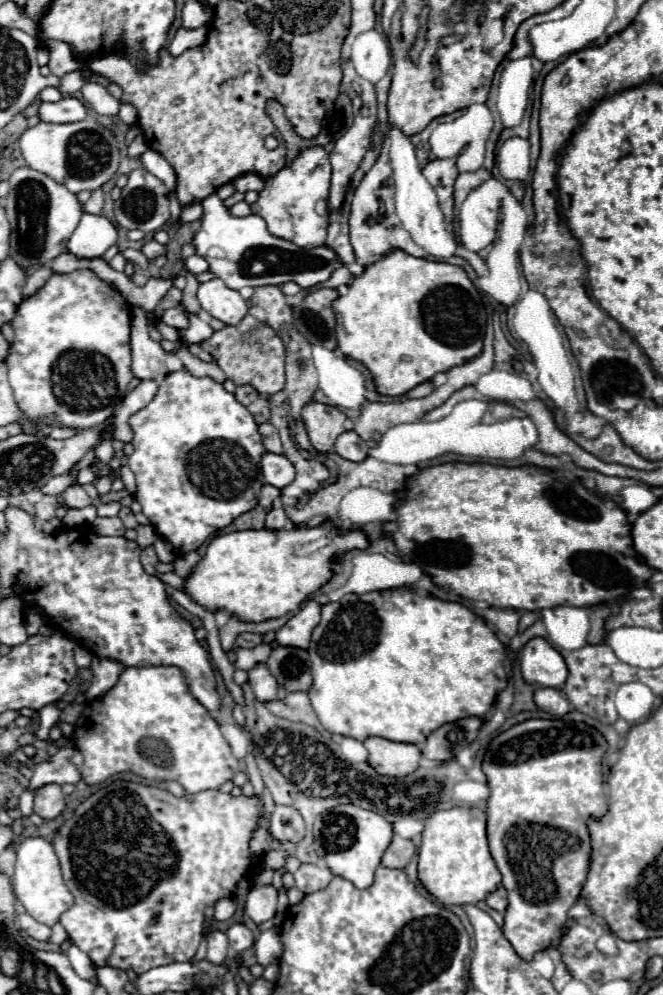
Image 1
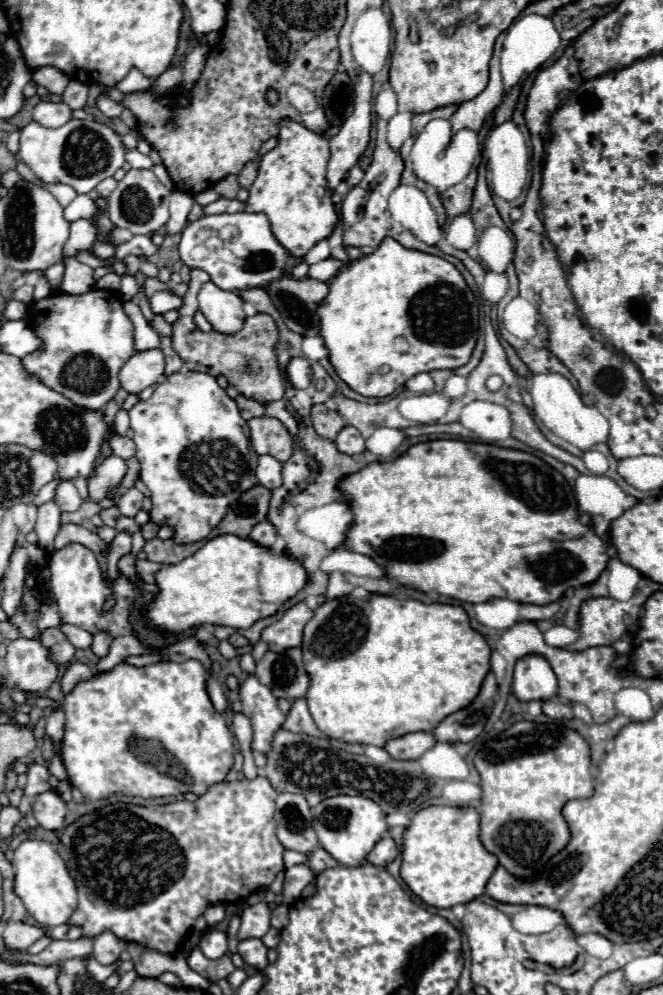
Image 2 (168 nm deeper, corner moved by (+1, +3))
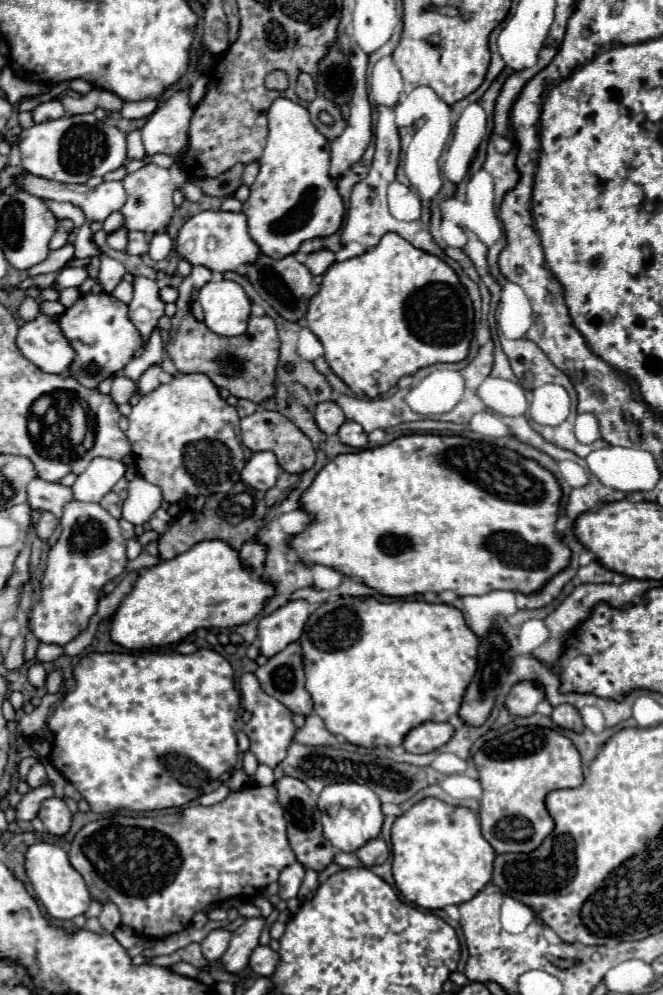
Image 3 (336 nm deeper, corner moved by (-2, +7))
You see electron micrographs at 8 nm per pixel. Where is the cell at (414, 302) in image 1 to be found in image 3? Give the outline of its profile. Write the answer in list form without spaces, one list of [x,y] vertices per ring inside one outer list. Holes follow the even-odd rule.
[[[387,233],[371,251],[329,265],[321,275],[319,291],[309,301],[305,321],[323,343],[325,361],[335,375],[353,393],[377,397],[397,385],[403,375],[413,375],[421,367],[463,361],[473,337],[473,303],[445,261],[415,249],[397,233]]]

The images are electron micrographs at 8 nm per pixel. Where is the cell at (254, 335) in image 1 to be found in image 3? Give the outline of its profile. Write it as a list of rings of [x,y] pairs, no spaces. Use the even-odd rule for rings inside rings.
[[[193,267],[193,271],[183,277],[179,285],[179,299],[175,301],[177,313],[171,317],[171,339],[167,343],[167,355],[175,363],[179,373],[205,373],[215,387],[227,389],[229,395],[237,399],[249,399],[253,403],[263,403],[265,399],[275,395],[273,379],[275,367],[279,359],[279,339],[277,327],[271,317],[251,317],[249,329],[245,335],[239,337],[221,337],[207,329],[205,323],[197,321],[191,315],[191,303],[197,299],[199,289],[211,281],[211,271],[203,267]]]

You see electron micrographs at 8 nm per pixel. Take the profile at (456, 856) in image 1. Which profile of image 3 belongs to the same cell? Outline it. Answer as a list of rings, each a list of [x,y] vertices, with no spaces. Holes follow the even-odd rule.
[[[425,797],[395,819],[391,827],[393,879],[399,893],[423,907],[443,909],[475,897],[493,873],[495,851],[481,835],[477,815],[467,807],[451,807],[435,797]]]

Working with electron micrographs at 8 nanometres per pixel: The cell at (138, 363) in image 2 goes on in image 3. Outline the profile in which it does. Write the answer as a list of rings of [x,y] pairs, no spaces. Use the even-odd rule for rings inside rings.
[[[115,377],[109,395],[115,401],[115,405],[123,405],[123,403],[129,401],[129,397],[133,395],[135,389],[137,389],[137,383],[135,381],[131,381],[127,377]]]

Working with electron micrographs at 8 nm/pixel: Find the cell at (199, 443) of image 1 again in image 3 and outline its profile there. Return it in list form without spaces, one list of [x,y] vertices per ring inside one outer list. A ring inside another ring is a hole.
[[[175,375],[173,383],[159,385],[155,391],[143,395],[129,415],[127,439],[131,441],[137,471],[149,483],[161,487],[165,501],[179,501],[183,495],[211,495],[227,493],[239,481],[239,473],[247,463],[247,451],[241,443],[235,423],[221,419],[221,415],[237,415],[237,411],[221,399],[219,389],[207,375]]]

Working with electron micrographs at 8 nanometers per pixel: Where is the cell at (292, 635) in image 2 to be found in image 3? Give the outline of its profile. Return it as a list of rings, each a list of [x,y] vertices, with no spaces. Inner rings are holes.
[[[289,601],[287,605],[279,607],[271,615],[265,615],[259,621],[259,649],[261,649],[261,655],[265,655],[269,659],[275,653],[283,651],[289,643],[299,641],[307,617],[309,617],[309,603],[307,601]]]

